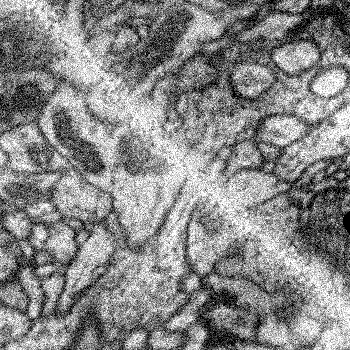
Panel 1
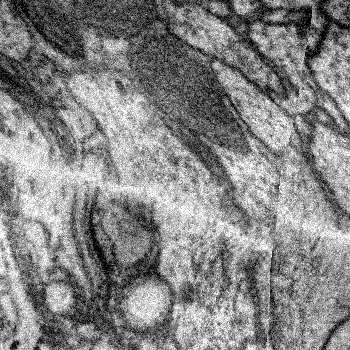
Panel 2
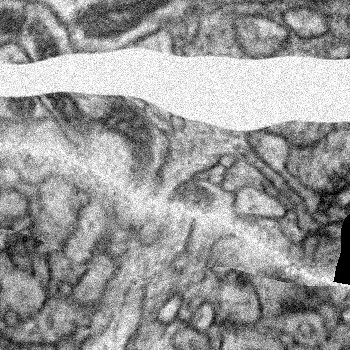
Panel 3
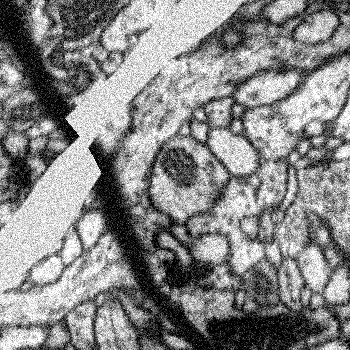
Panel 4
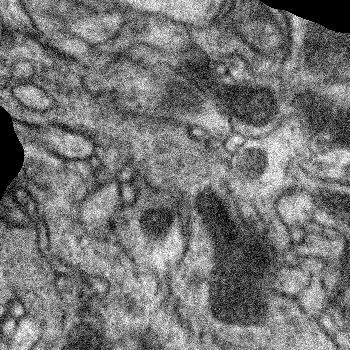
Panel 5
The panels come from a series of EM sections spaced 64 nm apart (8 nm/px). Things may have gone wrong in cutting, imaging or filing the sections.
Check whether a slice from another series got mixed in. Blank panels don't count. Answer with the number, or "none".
2

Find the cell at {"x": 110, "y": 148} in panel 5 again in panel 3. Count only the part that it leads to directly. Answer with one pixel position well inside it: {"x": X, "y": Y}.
{"x": 243, "y": 175}

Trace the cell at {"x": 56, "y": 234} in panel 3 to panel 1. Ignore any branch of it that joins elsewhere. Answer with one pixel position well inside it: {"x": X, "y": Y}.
{"x": 61, "y": 244}

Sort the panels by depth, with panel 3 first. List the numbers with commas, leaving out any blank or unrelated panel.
3, 1, 4, 5

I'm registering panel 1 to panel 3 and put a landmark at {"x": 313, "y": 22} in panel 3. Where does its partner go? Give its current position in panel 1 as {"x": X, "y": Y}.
{"x": 300, "y": 56}

